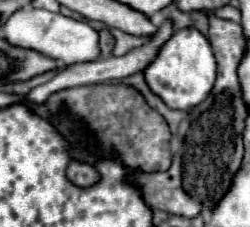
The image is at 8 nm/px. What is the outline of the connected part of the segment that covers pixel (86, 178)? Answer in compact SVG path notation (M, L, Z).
M72 161L66 170L66 174L78 186L90 186L98 180L96 170L93 167L85 167L85 163L81 161Z

